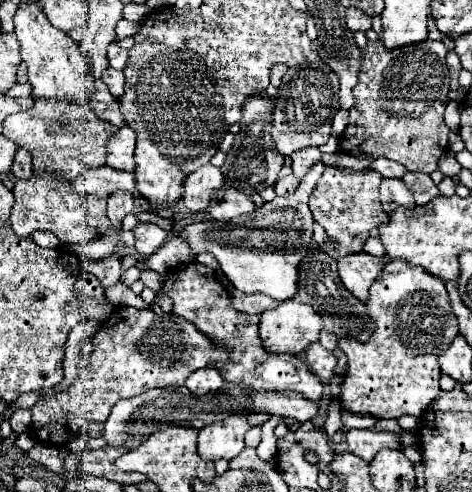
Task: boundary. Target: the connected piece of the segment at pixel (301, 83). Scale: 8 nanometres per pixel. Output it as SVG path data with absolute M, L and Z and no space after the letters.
M317 62L289 68L281 80L277 96L273 98L275 112L273 112L271 136L275 148L281 154L289 156L291 152L307 146L323 146L331 136L333 114L339 110L337 94L339 94L339 80L327 64Z

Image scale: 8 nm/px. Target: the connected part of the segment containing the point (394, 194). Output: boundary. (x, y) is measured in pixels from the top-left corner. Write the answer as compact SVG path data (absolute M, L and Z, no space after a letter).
M383 178L379 190L381 190L381 204L387 214L391 214L397 206L403 206L403 208L415 206L415 198L407 190L401 178Z

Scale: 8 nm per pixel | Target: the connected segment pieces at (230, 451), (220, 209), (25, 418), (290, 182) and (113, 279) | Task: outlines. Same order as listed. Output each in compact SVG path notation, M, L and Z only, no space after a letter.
M235 414L233 422L215 422L199 430L199 456L203 460L231 460L245 448L245 432L249 430L245 414Z
M227 188L223 200L219 204L217 202L211 204L207 210L209 210L209 214L215 220L229 222L229 220L233 220L237 216L251 214L255 210L255 204L253 204L253 200L245 192L241 192L237 188Z
M15 408L13 414L11 414L11 418L9 418L9 422L11 422L13 432L19 432L21 434L21 432L29 430L29 426L31 426L31 410Z
M289 174L289 176L285 176L283 180L281 180L281 178L277 180L275 192L277 192L277 196L291 196L291 194L297 190L297 186L299 186L299 180L295 180L295 176Z
M111 254L103 258L99 264L89 264L89 272L97 274L103 288L111 288L119 282L119 276L121 276L121 256Z

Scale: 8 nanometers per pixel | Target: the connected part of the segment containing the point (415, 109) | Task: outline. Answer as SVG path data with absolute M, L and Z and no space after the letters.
M423 40L399 50L387 50L383 42L369 42L363 50L363 66L359 72L359 82L353 88L355 104L349 110L349 124L343 132L345 142L339 140L339 150L353 156L385 156L403 164L411 172L431 174L437 170L437 160L447 148L449 128L443 122L443 112L449 102L449 70L445 64L447 48L441 40Z

